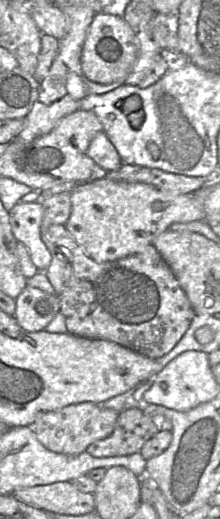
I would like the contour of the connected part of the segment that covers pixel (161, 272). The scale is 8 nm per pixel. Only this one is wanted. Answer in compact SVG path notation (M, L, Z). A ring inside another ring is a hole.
M51 225L47 230L47 236L70 264L70 277L58 295L60 312L65 317L67 331L70 334L108 340L151 359L158 359L175 347L196 313L177 278L152 244L114 261L96 262L77 244L64 225Z

